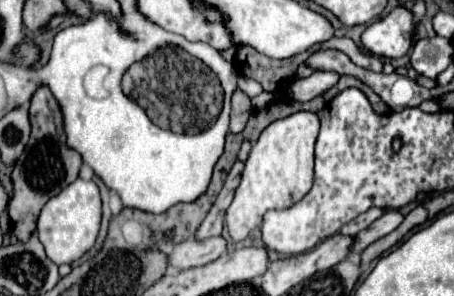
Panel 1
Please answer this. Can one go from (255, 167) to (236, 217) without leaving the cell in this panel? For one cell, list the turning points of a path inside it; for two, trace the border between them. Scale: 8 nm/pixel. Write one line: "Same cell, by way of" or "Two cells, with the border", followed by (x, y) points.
Same cell, by way of (258, 193)

